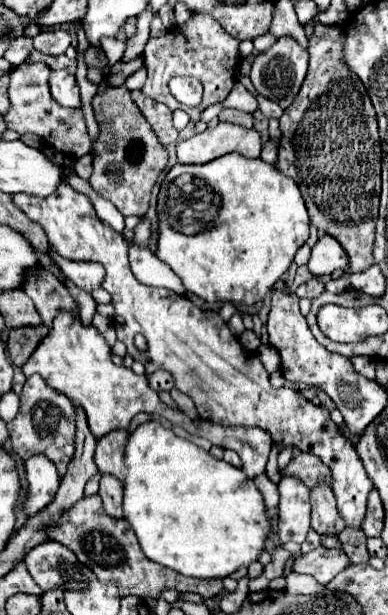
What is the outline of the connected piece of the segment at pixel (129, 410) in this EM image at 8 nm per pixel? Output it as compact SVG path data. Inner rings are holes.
M60 309L56 313L48 335L40 341L32 357L24 363L22 371L26 377L40 373L46 385L64 393L74 405L80 405L96 439L112 429L126 429L130 419L140 411L162 415L170 419L174 425L182 425L190 433L204 435L202 423L188 419L184 413L172 411L160 401L158 393L150 387L146 375L136 375L128 367L114 365L110 359L110 345L106 343L106 339L100 335L100 331L96 331L94 325L86 327L74 311Z

